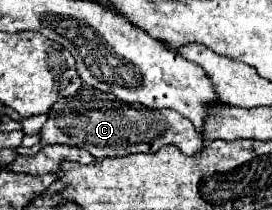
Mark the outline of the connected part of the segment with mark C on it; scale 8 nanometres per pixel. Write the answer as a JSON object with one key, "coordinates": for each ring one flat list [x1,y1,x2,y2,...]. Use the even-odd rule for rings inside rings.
{"coordinates":[[81,89,53,105,49,119,41,129,41,143,61,143,87,149,95,159,123,157,133,153,155,153,163,145,175,145,185,155,199,155,203,139,197,135,193,123,171,109,145,109,141,103,125,103,113,93,97,93,97,89]]}

